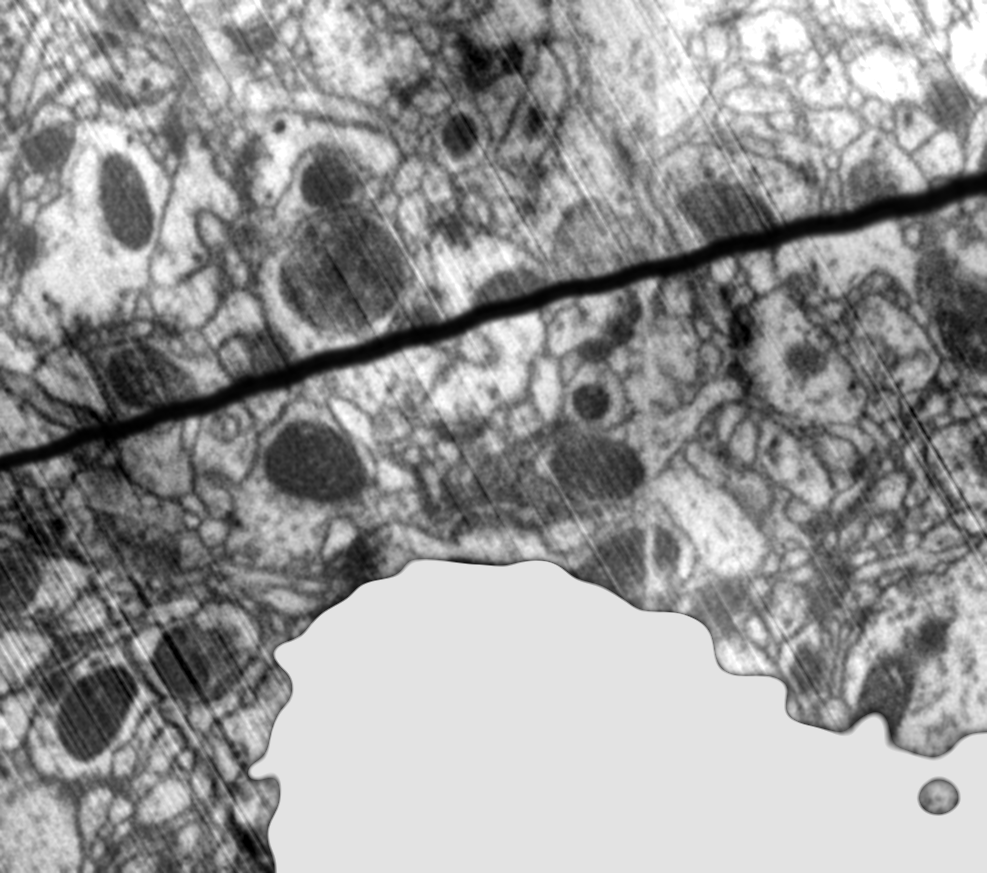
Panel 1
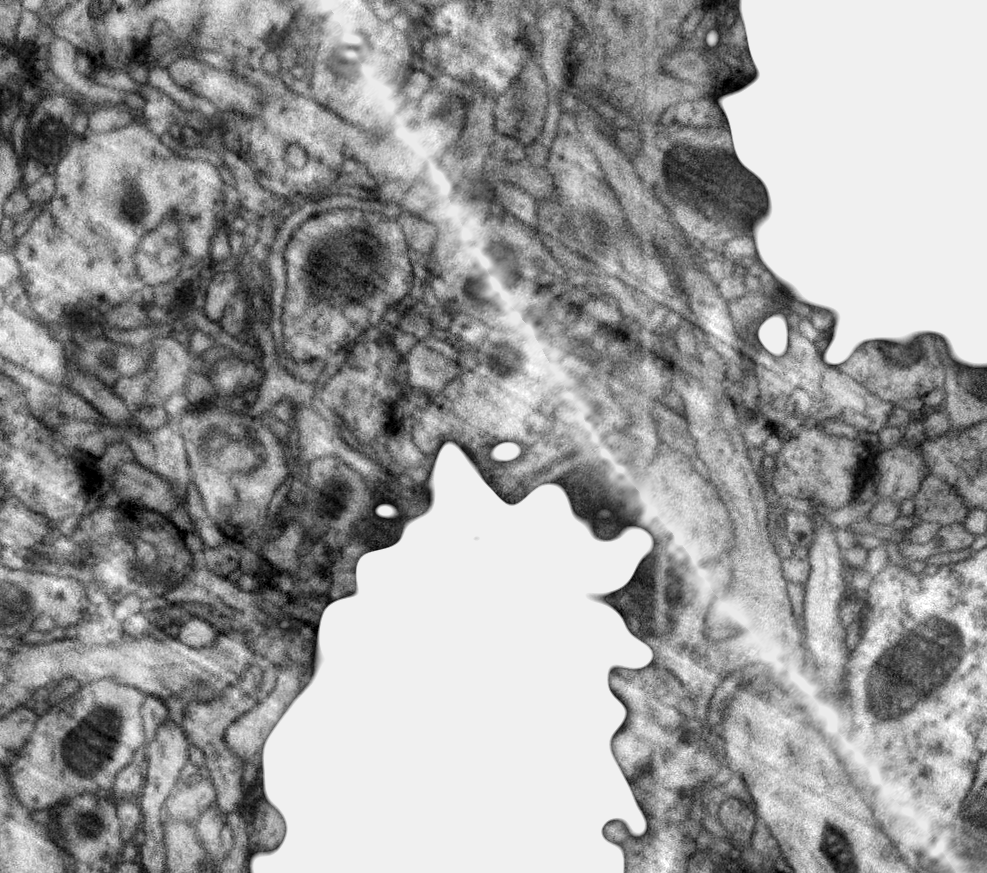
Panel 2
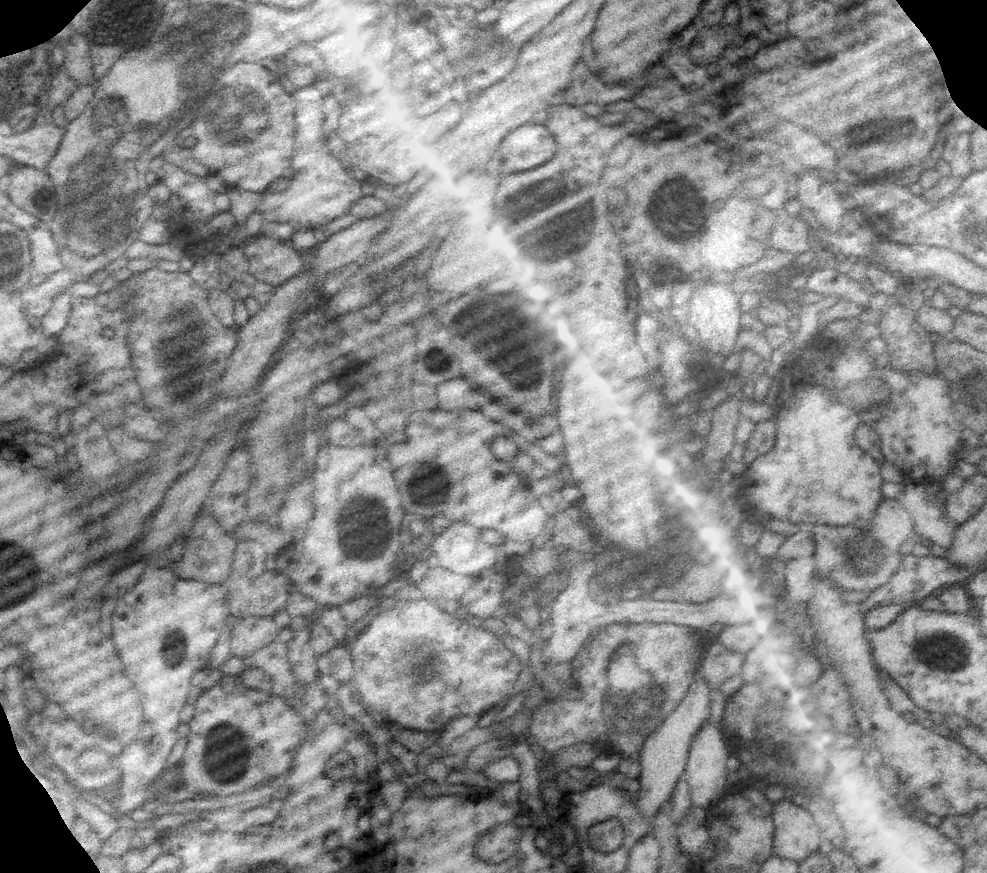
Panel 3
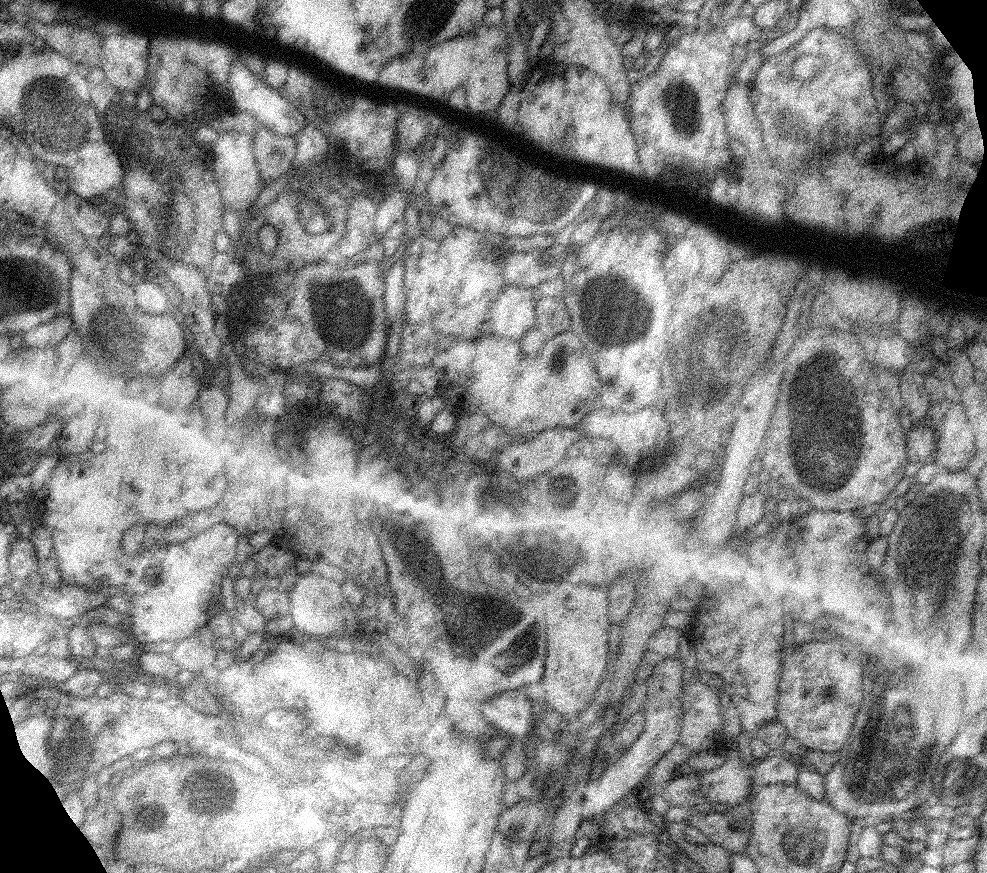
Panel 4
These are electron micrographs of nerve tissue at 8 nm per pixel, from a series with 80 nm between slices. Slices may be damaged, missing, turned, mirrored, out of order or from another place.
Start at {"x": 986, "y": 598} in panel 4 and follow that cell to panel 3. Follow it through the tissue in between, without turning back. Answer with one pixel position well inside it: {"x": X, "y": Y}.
{"x": 33, "y": 144}

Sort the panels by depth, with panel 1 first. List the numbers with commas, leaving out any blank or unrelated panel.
1, 4, 2, 3

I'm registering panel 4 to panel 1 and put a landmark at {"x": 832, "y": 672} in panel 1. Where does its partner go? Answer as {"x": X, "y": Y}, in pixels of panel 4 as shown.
{"x": 537, "y": 852}

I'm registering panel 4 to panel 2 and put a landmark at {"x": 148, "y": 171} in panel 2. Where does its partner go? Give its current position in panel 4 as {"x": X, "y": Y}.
{"x": 463, "y": 5}

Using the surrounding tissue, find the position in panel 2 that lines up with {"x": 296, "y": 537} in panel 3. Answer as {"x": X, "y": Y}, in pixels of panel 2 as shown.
{"x": 501, "y": 205}

